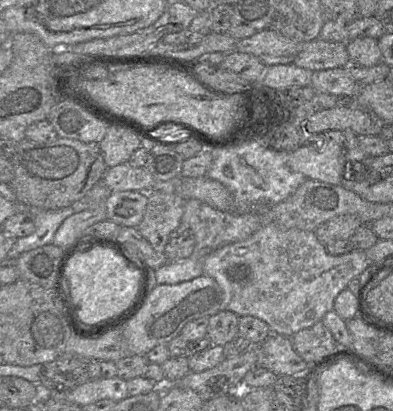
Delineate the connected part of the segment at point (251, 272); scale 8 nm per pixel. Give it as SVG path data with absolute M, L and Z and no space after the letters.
M267 224L247 239L224 245L220 248L212 250L204 254L203 273L216 280L222 290L222 310L228 310L237 316L253 316L266 322L271 333L281 334L292 337L298 331L311 328L318 321L322 321L324 315L333 310L334 301L337 295L347 288L348 283L361 273L363 273L369 265L365 250L353 249L348 253L340 255L332 255L326 251L324 244L317 238L314 231L301 230L297 228L282 228L275 224Z

